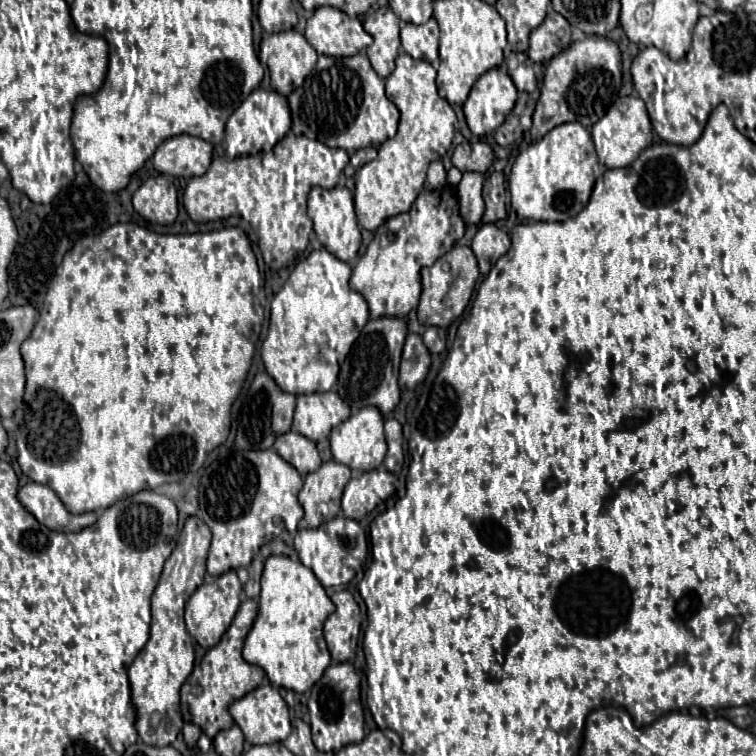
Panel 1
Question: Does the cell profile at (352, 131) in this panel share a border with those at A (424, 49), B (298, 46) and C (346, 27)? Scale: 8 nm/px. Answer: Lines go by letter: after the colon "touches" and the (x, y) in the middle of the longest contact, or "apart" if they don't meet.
A: apart
B: touches (304, 78)
C: touches (342, 56)

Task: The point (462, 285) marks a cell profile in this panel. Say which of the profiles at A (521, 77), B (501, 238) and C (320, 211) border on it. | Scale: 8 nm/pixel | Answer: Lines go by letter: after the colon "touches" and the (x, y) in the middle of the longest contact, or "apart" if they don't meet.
A: apart
B: touches (476, 259)
C: apart

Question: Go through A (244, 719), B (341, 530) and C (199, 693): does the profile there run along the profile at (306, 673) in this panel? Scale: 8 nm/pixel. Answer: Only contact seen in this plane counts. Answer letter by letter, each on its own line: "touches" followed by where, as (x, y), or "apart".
A: touches (272, 684)
B: touches (312, 573)
C: touches (244, 642)

